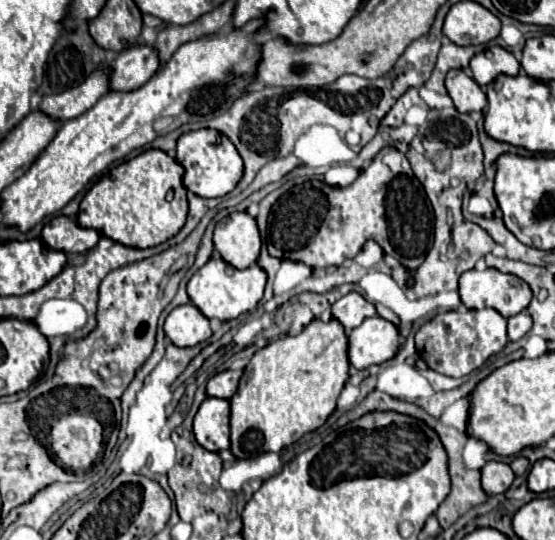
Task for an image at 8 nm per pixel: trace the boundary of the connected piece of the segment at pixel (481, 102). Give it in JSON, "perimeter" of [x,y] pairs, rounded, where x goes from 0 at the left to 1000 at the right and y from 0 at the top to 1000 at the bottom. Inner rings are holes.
{"perimeter":[[[825,128],[807,131],[804,169],[814,180],[814,187],[829,209],[850,209],[850,206],[876,202],[876,172],[836,131],[825,131]]]}

